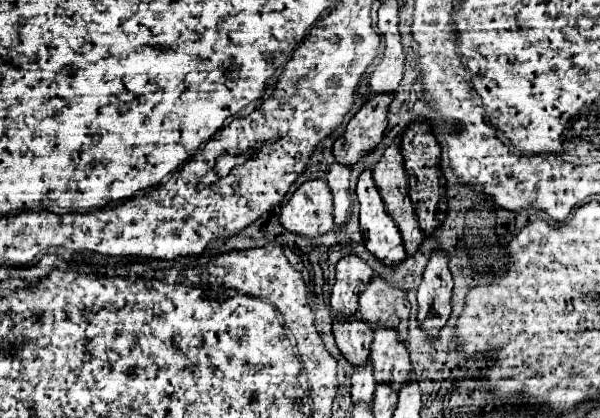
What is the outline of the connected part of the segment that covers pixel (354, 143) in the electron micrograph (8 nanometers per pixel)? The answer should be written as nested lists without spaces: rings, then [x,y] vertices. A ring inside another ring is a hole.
[[[377,93],[369,97],[367,103],[351,117],[343,133],[343,153],[335,155],[339,163],[357,163],[365,155],[365,151],[371,151],[381,141],[383,131],[387,129],[387,109],[393,99],[395,93]]]

